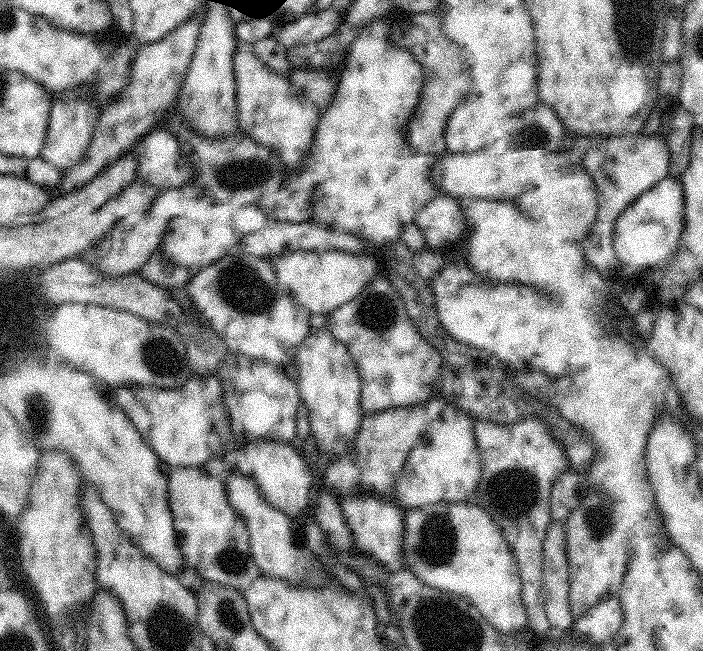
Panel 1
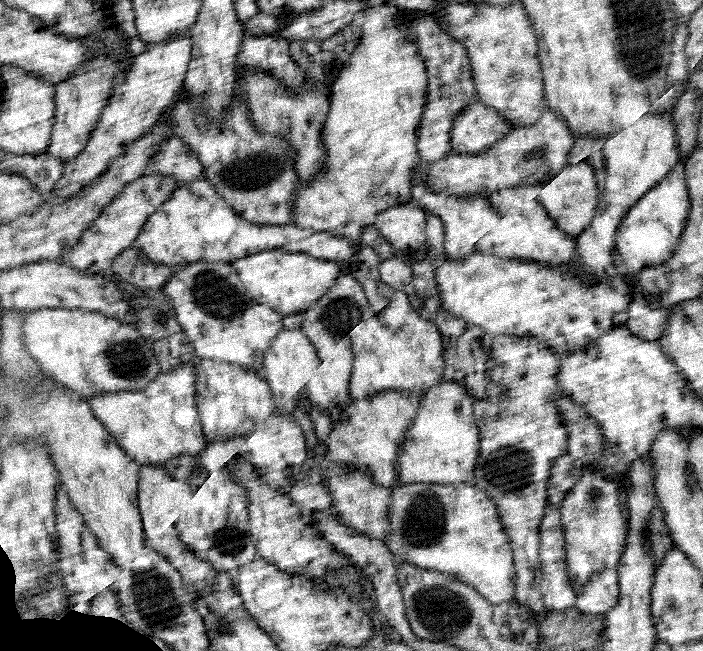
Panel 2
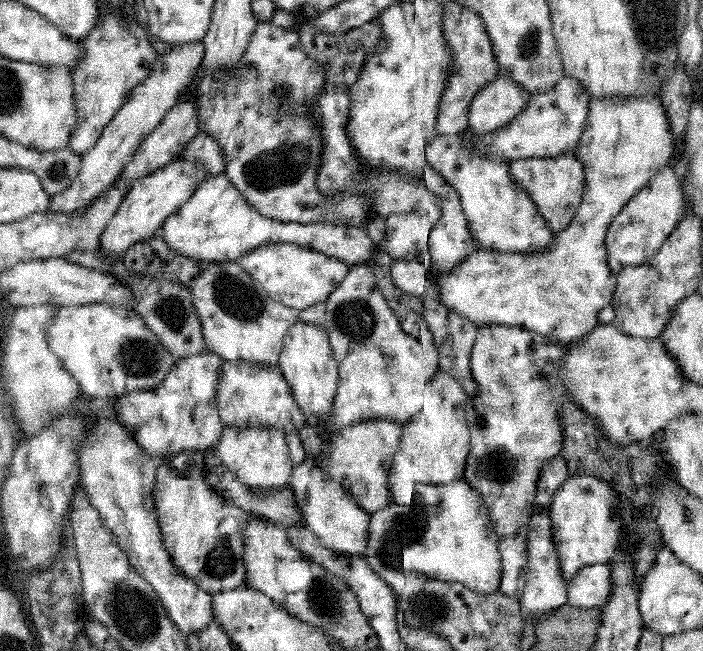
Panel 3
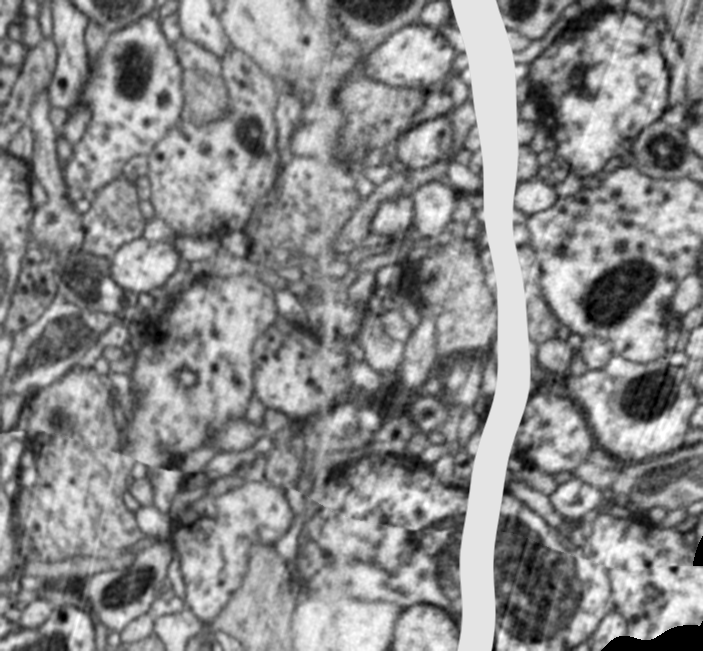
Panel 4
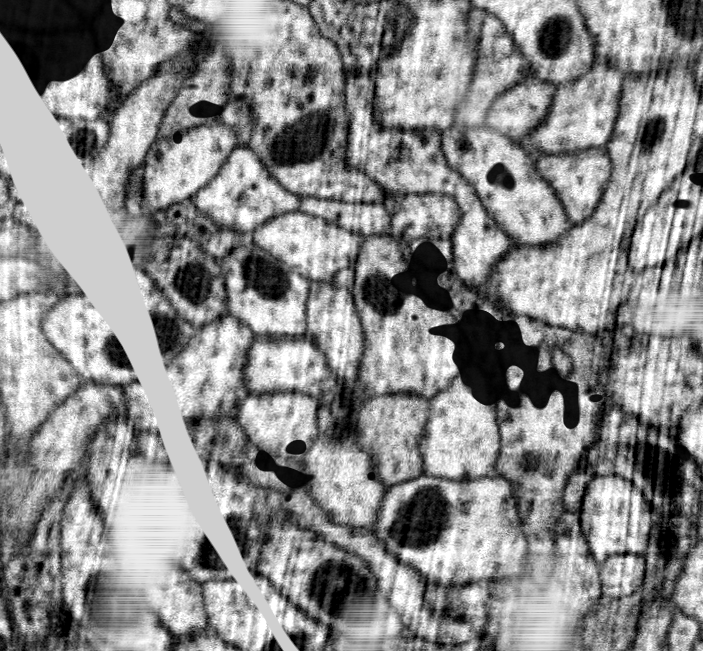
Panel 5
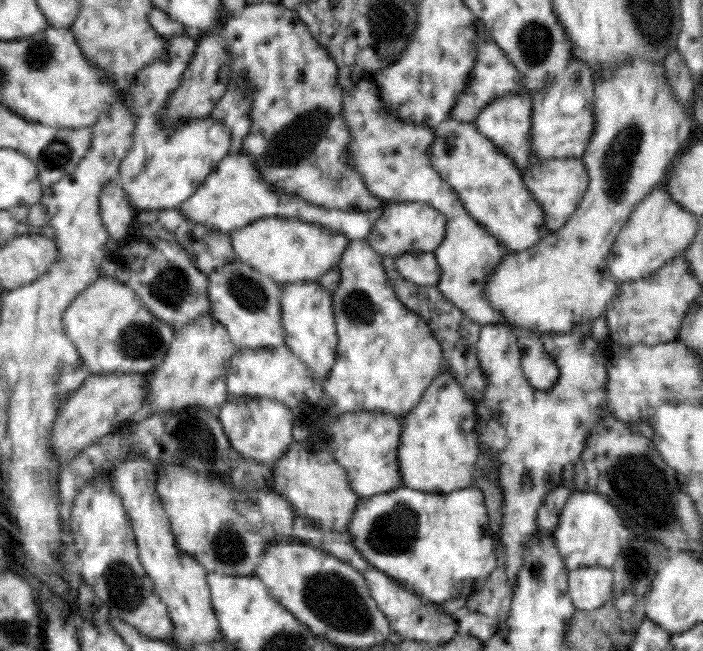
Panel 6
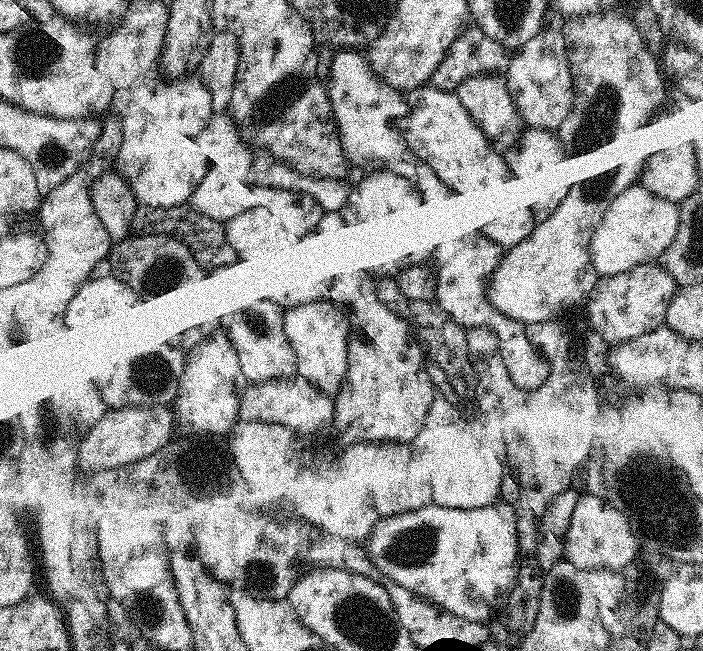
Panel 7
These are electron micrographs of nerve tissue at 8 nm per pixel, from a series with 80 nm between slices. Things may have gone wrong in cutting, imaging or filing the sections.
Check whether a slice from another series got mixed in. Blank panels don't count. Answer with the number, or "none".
4

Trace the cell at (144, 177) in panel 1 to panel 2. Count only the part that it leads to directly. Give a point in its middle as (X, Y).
(172, 158)

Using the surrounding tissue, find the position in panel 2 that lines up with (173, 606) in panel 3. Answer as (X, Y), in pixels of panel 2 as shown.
(187, 582)

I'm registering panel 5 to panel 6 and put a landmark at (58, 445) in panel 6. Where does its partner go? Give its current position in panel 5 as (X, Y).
(54, 447)

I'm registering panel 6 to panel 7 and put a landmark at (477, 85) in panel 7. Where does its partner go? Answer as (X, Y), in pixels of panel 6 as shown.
(504, 110)

